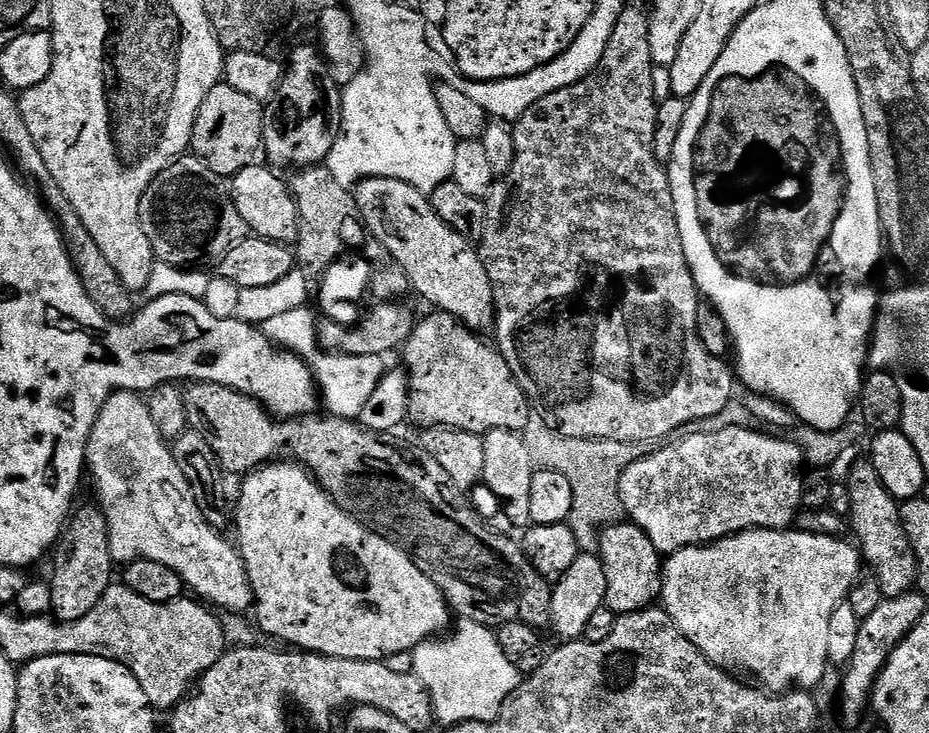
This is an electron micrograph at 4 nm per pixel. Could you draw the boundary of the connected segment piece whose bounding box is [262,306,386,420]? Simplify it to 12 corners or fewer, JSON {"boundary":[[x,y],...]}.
{"boundary":[[312,309],[262,325],[277,347],[313,371],[326,409],[352,420],[354,398],[369,401],[386,371],[383,357],[310,345]]}

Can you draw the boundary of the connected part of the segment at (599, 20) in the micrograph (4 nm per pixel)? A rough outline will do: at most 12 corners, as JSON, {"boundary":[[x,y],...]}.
{"boundary":[[618,6],[589,13],[559,56],[522,76],[479,81],[489,117],[519,120],[597,65]]}

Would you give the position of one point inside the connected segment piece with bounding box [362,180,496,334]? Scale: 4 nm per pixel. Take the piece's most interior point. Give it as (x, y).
(441, 265)

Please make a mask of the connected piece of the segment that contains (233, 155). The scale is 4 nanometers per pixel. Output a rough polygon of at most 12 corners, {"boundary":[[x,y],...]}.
{"boundary":[[219,84],[191,149],[233,177],[263,149],[261,101]]}

